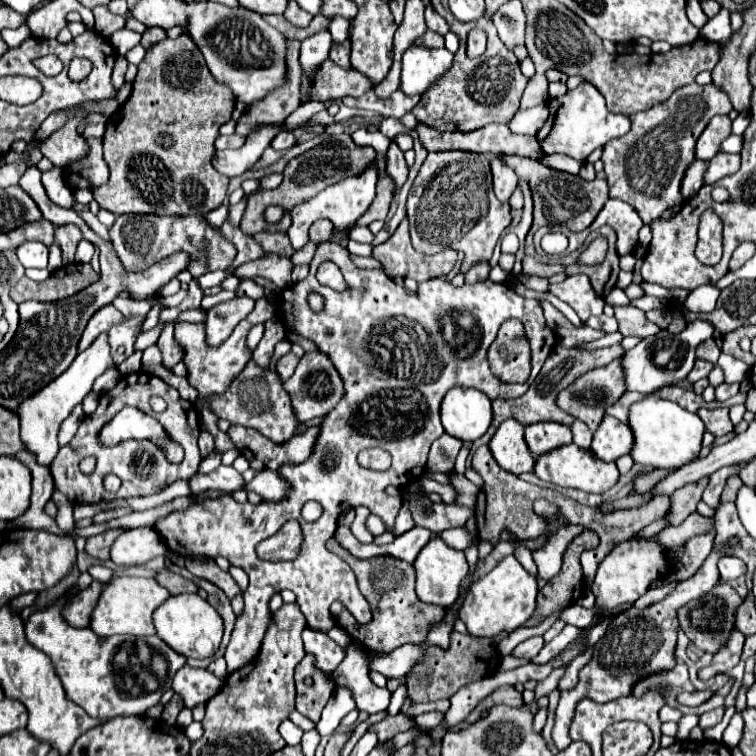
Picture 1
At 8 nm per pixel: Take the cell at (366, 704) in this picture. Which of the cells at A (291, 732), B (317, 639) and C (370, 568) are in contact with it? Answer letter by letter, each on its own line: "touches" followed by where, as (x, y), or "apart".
A: apart
B: touches (340, 661)
C: touches (359, 647)

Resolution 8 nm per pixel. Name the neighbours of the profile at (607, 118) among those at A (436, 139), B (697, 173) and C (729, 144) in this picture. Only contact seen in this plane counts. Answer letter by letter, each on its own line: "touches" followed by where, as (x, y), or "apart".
A: touches (538, 144)
B: apart
C: apart

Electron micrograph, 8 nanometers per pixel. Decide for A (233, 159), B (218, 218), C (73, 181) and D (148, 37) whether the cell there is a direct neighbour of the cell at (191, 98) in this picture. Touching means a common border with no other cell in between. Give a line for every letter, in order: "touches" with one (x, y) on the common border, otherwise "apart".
A: touches (215, 168)
B: touches (213, 209)
C: touches (105, 163)
D: touches (157, 42)

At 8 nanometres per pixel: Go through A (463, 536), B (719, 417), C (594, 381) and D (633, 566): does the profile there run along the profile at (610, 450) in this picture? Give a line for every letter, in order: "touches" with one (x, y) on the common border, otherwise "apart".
A: apart
B: apart
C: touches (599, 424)
D: apart

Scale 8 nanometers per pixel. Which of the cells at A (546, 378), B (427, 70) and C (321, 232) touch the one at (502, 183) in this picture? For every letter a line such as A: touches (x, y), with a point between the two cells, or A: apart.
A: apart
B: apart
C: apart

